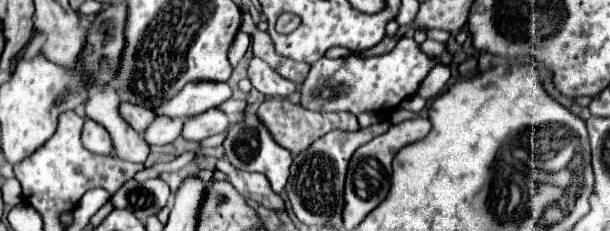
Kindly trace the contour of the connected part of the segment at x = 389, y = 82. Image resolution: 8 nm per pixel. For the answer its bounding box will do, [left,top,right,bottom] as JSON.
[301,37,435,113]

